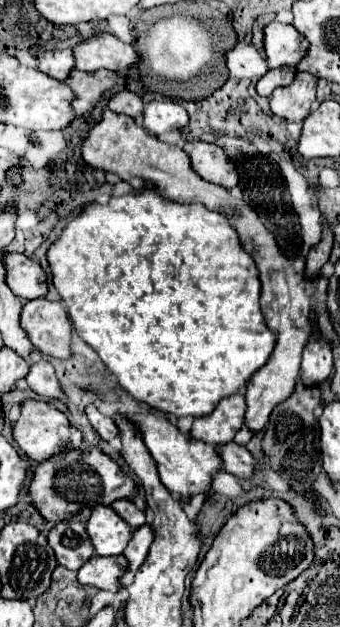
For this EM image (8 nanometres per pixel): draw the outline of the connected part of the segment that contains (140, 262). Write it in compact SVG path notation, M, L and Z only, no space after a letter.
M144 189L142 193L124 195L124 197L112 197L108 205L98 205L98 203L88 205L78 217L74 217L68 223L68 227L62 231L58 241L48 249L48 263L52 269L54 285L68 307L70 319L80 339L98 353L106 369L116 377L116 381L124 391L128 391L136 401L148 403L158 411L166 411L176 417L210 415L224 397L238 393L240 387L262 365L268 363L270 353L276 345L276 333L272 333L266 327L264 315L258 305L260 279L258 279L258 269L254 265L254 259L240 247L238 235L230 227L228 219L222 213L208 211L202 205L178 205L172 201L164 201L154 189Z

